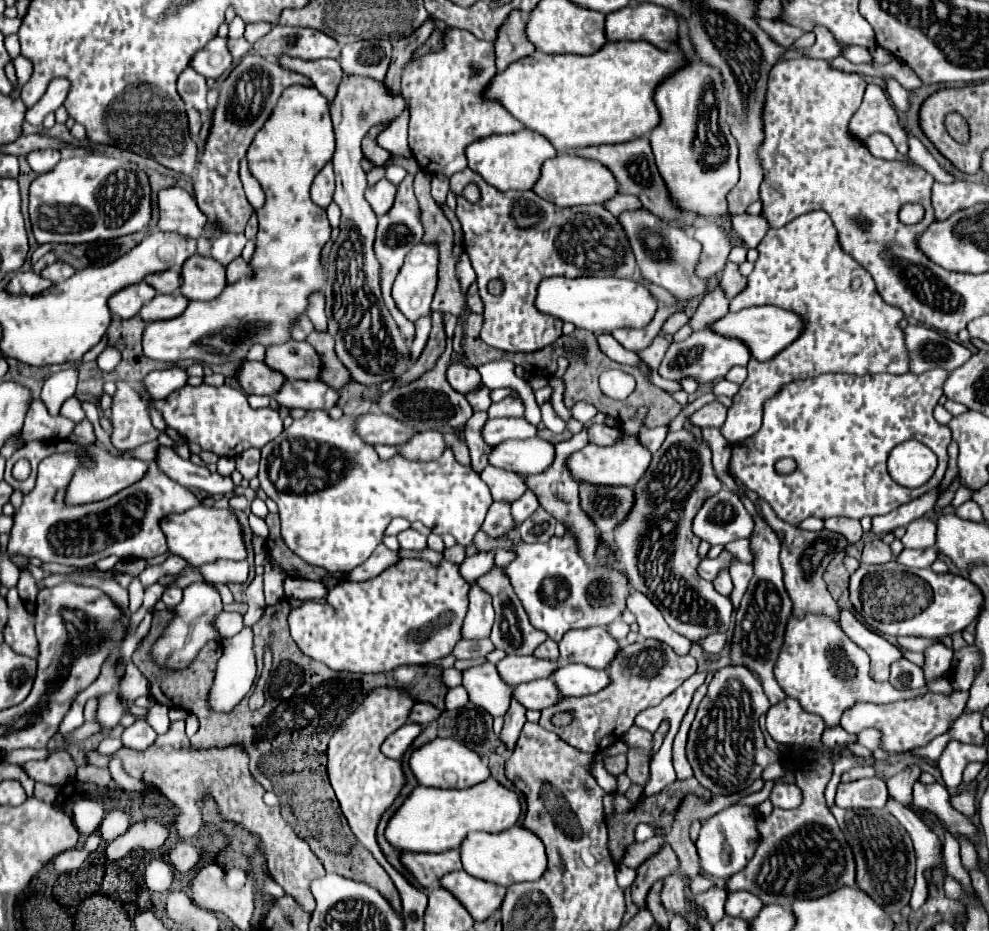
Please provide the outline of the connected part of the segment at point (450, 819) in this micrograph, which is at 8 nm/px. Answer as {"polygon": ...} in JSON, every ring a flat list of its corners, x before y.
{"polygon":[[488,778,484,784,466,790,418,786,388,822,386,838,394,846,410,852,444,852,450,848,460,848,468,832,502,832,512,828,520,818,520,810,522,806,518,794,514,790,504,788,494,778]]}

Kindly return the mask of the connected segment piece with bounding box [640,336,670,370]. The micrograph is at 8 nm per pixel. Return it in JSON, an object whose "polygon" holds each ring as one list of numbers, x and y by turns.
{"polygon":[[656,336,654,342,652,342,646,350,640,352,642,360,650,366,650,370,658,370,660,362,662,362,662,356,666,354,666,348,668,348,668,346,670,346,670,342,668,342,664,336]]}

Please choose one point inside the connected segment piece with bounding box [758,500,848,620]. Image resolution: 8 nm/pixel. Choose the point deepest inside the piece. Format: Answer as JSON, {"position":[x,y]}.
{"position":[804,556]}

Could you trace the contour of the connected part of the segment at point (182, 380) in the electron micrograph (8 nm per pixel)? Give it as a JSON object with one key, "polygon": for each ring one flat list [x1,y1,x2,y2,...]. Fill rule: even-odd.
{"polygon":[[182,368,172,370,154,370,144,378,144,384,154,400,162,400,164,396,170,396,178,388,184,388,188,384,188,374]]}

